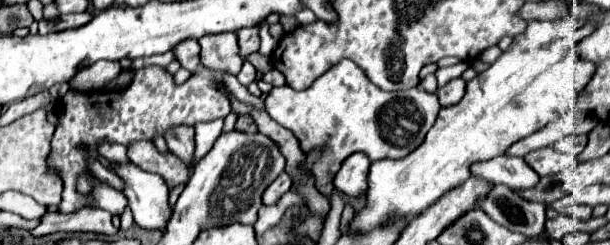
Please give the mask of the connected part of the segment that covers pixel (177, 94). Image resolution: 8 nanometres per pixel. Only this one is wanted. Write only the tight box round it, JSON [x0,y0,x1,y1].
[47,65,231,215]

